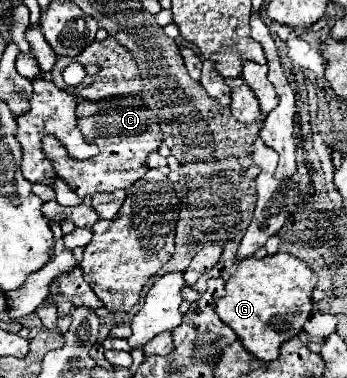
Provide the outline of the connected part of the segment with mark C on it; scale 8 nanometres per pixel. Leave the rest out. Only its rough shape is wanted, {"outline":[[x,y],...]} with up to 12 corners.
{"outline":[[199,82],[143,88],[77,106],[99,154],[63,156],[45,136],[57,176],[79,196],[125,190],[163,142],[149,104],[197,104]]}

